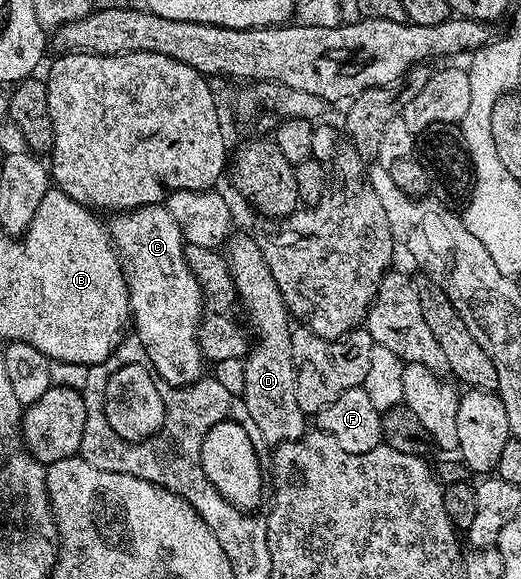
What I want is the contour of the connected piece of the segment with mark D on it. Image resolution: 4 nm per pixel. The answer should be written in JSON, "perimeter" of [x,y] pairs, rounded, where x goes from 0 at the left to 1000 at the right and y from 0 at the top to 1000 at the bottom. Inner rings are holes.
{"perimeter":[[[478,402],[457,404],[432,420],[430,444],[441,475],[449,485],[461,528],[472,534],[480,547],[478,561],[488,561],[491,582],[470,613],[466,636],[468,663],[461,682],[476,705],[476,718],[491,725],[491,739],[499,756],[516,767],[564,763],[589,748],[589,717],[580,713],[576,698],[568,698],[568,642],[560,622],[560,568],[553,544],[553,530],[537,511],[537,497],[530,497],[530,484],[522,484],[522,470],[514,470],[514,456],[503,447],[499,428]]]}

